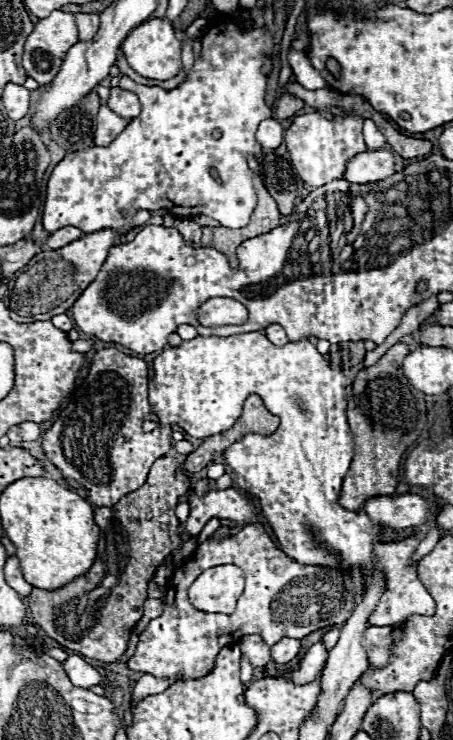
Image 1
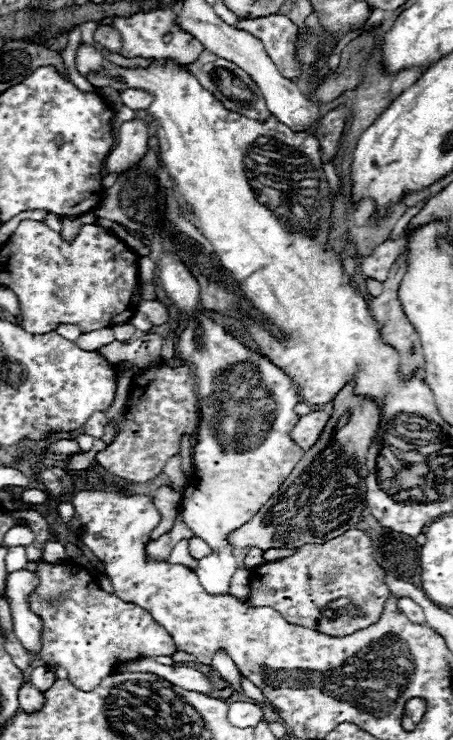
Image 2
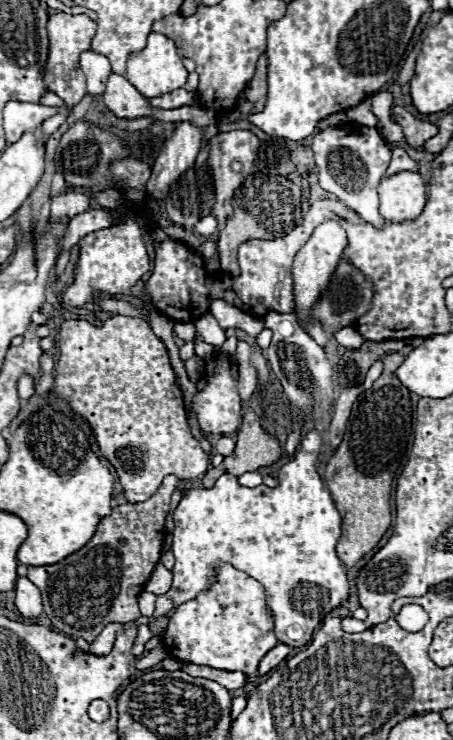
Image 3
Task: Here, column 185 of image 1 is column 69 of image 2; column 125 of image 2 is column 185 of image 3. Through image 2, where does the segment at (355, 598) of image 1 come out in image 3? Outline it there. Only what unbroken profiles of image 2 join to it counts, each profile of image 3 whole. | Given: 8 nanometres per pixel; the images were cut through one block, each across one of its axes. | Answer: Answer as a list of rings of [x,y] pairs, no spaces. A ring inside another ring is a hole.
[[[222,564],[216,568],[216,576],[208,590],[176,608],[164,632],[162,644],[172,658],[182,662],[232,672],[238,670],[248,676],[256,674],[264,654],[278,644],[264,586],[230,564]]]

